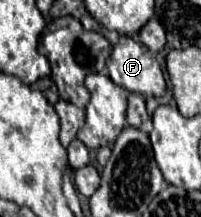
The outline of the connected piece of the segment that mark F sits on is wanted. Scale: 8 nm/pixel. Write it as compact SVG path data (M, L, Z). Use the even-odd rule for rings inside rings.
M121 36L113 46L109 76L117 86L143 96L163 96L167 90L155 54L129 36Z

